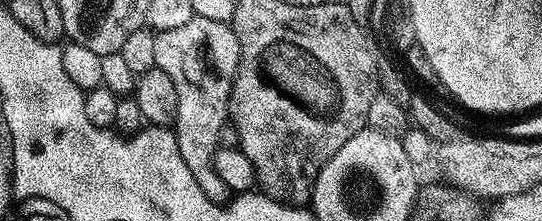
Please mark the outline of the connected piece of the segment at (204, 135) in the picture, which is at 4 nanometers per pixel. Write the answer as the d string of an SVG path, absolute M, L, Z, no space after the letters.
M194 16L191 22L176 30L156 33L155 62L156 68L175 82L175 94L179 94L179 113L183 114L175 124L179 154L183 154L183 162L187 162L195 182L199 182L199 190L203 190L211 202L222 205L230 199L231 193L223 178L219 178L213 159L222 147L219 130L223 130L229 120L229 99L239 66L239 42L232 27L211 22L211 18Z

